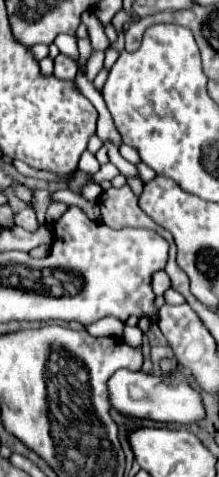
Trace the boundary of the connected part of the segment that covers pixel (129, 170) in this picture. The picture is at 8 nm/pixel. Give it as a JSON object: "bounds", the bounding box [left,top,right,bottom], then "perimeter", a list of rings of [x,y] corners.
{"bounds":[103,140,137,176],"perimeter":[[[107,140],[105,144],[103,144],[105,148],[107,148],[107,154],[109,154],[109,160],[119,168],[119,172],[123,174],[123,176],[137,176],[137,168],[133,166],[133,164],[129,164],[121,154],[119,154],[119,150],[117,150],[117,146],[111,142],[111,140]]]}

